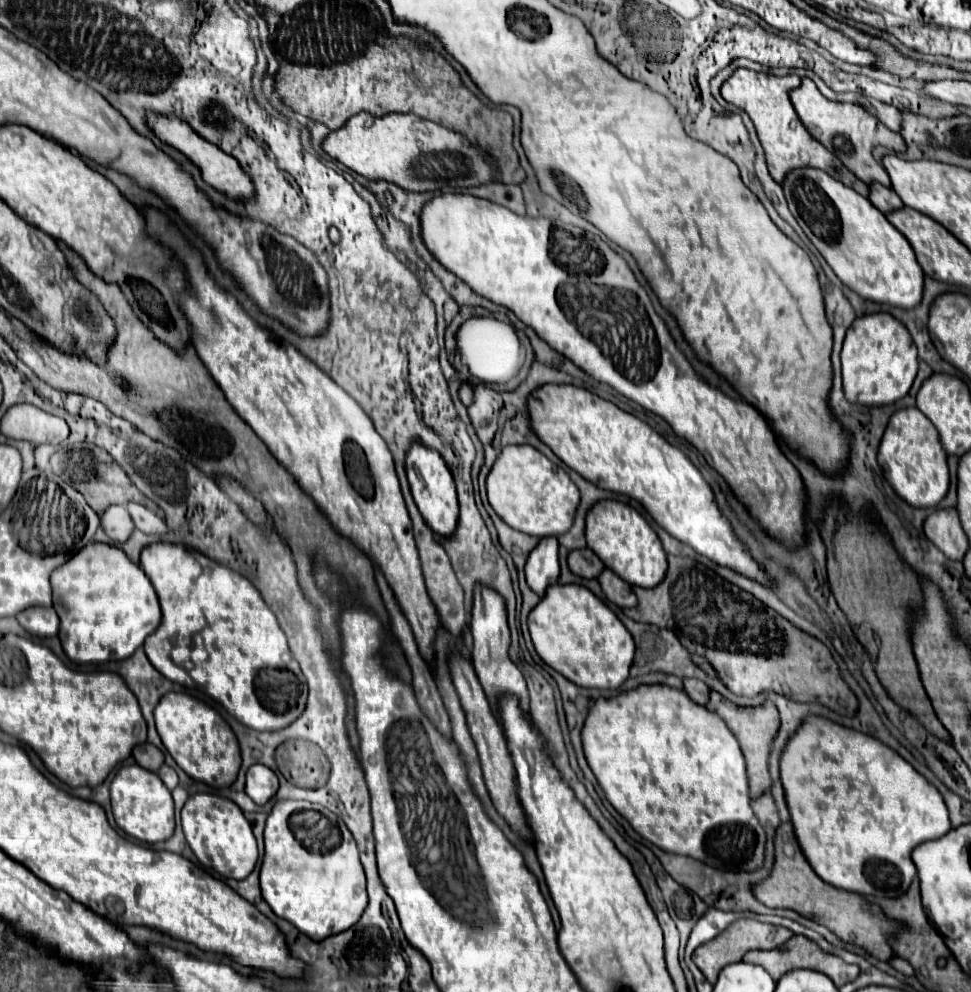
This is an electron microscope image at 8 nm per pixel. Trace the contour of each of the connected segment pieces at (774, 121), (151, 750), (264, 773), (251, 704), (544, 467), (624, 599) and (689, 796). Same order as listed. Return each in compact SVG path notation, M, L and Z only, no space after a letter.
M739 68L737 72L733 72L733 76L721 86L721 96L729 102L735 104L737 108L745 110L751 118L751 122L755 124L759 142L767 154L767 166L769 172L773 176L773 180L777 184L783 182L785 174L789 174L789 170L795 168L819 168L827 174L831 174L833 178L841 180L843 184L851 186L853 190L857 190L861 196L869 196L869 186L865 182L861 182L859 178L855 178L851 172L845 170L845 166L825 148L821 146L803 126L801 120L791 104L789 92L801 86L801 78L795 74L789 76L773 76L773 74L763 74L763 72L751 72L751 70L743 70Z
M145 742L145 744L139 744L133 748L133 758L137 760L137 764L145 770L151 770L151 772L157 772L163 764L163 752L159 748L155 748L153 744Z
M253 764L247 770L247 784L245 784L245 792L247 796L257 802L257 804L265 804L269 798L275 796L279 788L277 776L275 772L271 772L267 766L263 764Z
M155 542L143 548L141 568L151 580L163 612L161 626L145 640L143 648L149 662L165 678L187 688L203 690L213 696L237 722L259 732L283 730L303 714L309 692L305 676L297 660L291 656L287 638L279 628L275 614L247 578L227 566L211 562L211 558L191 548L169 542Z
M529 444L505 446L501 450L487 476L487 496L503 522L507 522L513 530L523 530L525 534L535 534L539 538L565 534L573 526L577 506L581 502L579 488L569 474Z
M605 568L599 576L599 584L601 584L603 594L607 596L607 600L611 600L613 604L617 604L621 608L637 606L637 596L633 594L631 586L627 582L623 582L613 570Z
M639 686L635 690L623 692L615 698L599 698L593 708L589 710L587 722L583 726L583 750L585 750L585 758L599 782L599 786L603 788L607 800L611 802L611 806L633 826L633 830L643 836L645 840L649 840L651 844L655 844L657 848L669 852L669 854L683 854L689 858L695 858L711 868L723 870L723 872L757 872L759 868L763 868L765 864L765 844L767 844L767 834L761 826L761 822L757 820L753 808L751 808L751 798L749 798L749 778L747 778L747 766L745 766L745 756L739 748L737 738L733 736L733 732L729 730L729 726L725 724L723 718L719 718L717 714L709 712L707 708L695 704L685 692L669 688L669 686Z

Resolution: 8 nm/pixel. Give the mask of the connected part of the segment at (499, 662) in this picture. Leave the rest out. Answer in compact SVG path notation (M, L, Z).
M475 586L473 592L473 606L471 606L471 634L475 640L473 646L473 666L477 672L477 678L491 700L491 708L495 712L497 702L501 694L515 694L521 700L523 710L529 710L529 698L527 698L527 686L525 678L519 672L519 668L509 660L507 650L509 650L509 626L507 626L507 606L505 598L491 586Z

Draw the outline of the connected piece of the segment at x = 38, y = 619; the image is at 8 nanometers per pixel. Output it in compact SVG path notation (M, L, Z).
M33 606L17 614L19 624L35 636L55 636L59 632L59 616L55 608L45 608L45 606Z

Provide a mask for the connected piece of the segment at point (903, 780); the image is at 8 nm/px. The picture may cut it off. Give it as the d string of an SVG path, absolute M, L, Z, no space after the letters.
M809 716L783 750L781 782L805 858L819 878L847 892L883 898L903 896L917 874L911 860L915 846L937 840L951 830L943 796L925 776L877 738L839 726L821 716Z

